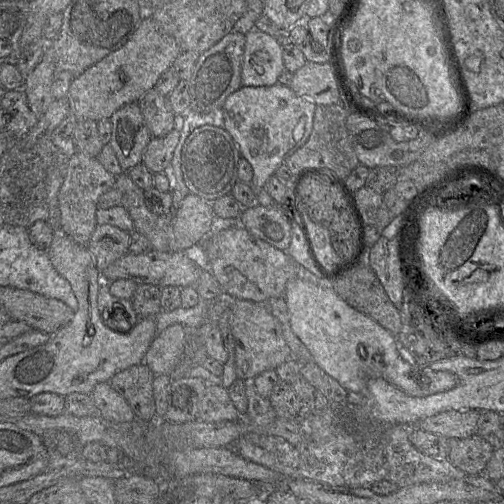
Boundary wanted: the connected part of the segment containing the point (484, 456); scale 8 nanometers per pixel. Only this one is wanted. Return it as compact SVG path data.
M478 434L449 439L447 459L467 475L484 474L495 448Z

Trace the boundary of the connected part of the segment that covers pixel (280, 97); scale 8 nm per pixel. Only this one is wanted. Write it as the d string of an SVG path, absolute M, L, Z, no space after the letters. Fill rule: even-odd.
M241 86L222 106L224 128L238 145L240 154L252 166L253 190L264 188L276 169L301 148L308 140L313 127L316 104L303 98L287 86Z

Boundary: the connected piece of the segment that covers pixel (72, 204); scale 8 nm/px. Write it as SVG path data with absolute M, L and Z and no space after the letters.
M76 152L69 158L67 173L58 192L58 204L60 227L76 243L87 246L98 225L98 200L108 189L114 187L115 179L116 177L106 171L96 157Z

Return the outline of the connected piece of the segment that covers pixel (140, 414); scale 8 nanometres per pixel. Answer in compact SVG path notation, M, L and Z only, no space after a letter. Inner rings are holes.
M144 363L130 366L117 372L109 384L131 407L135 418L142 422L154 421L157 417L153 396L155 374Z

